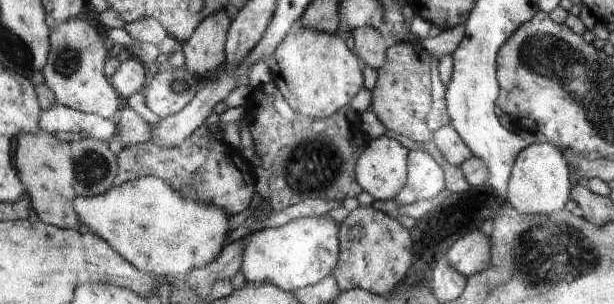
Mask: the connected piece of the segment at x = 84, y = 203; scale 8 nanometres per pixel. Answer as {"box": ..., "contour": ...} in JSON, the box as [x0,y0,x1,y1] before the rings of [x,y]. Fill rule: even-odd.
{"box":[72,176,230,278],"contour":[[[142,176],[116,186],[99,196],[79,197],[72,201],[79,215],[78,227],[104,238],[116,252],[128,257],[136,269],[160,278],[184,277],[193,269],[212,261],[228,242],[230,214],[212,206],[200,206],[172,188],[170,183],[156,176]]]}

